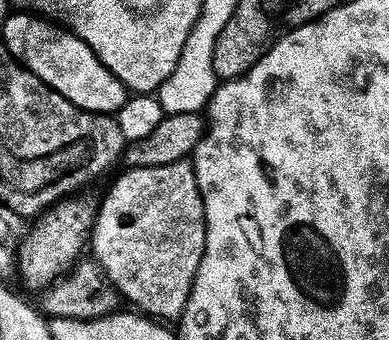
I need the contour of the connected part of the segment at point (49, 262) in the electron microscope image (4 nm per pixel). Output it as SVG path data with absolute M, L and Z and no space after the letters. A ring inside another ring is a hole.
M71 195L54 202L49 209L33 218L34 226L25 230L16 250L16 273L30 289L45 291L83 256L82 248L87 248L94 232L94 220L98 218L99 202L90 197ZM66 224L66 229L61 225ZM66 233L66 241L58 241Z

